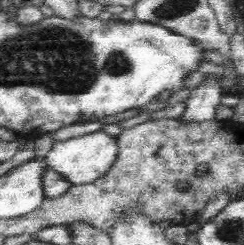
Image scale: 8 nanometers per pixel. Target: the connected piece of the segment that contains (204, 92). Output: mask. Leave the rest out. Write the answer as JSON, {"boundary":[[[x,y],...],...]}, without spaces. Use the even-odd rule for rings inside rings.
{"boundary":[[[206,76],[206,79],[198,87],[190,90],[180,121],[205,123],[209,119],[214,119],[215,109],[225,94],[220,84],[222,79],[223,77],[209,78]]]}

